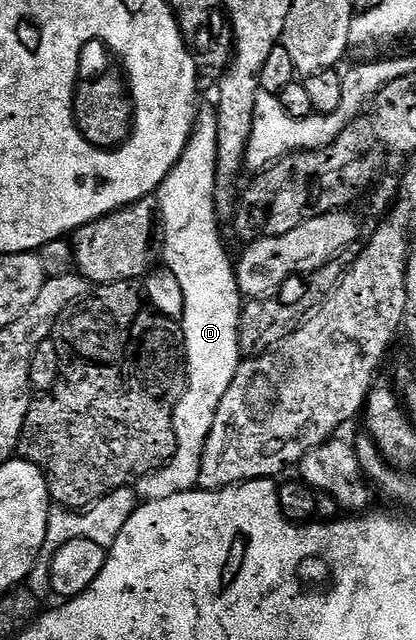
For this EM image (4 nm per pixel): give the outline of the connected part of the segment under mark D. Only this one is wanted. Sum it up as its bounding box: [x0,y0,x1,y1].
[134,108,242,502]

